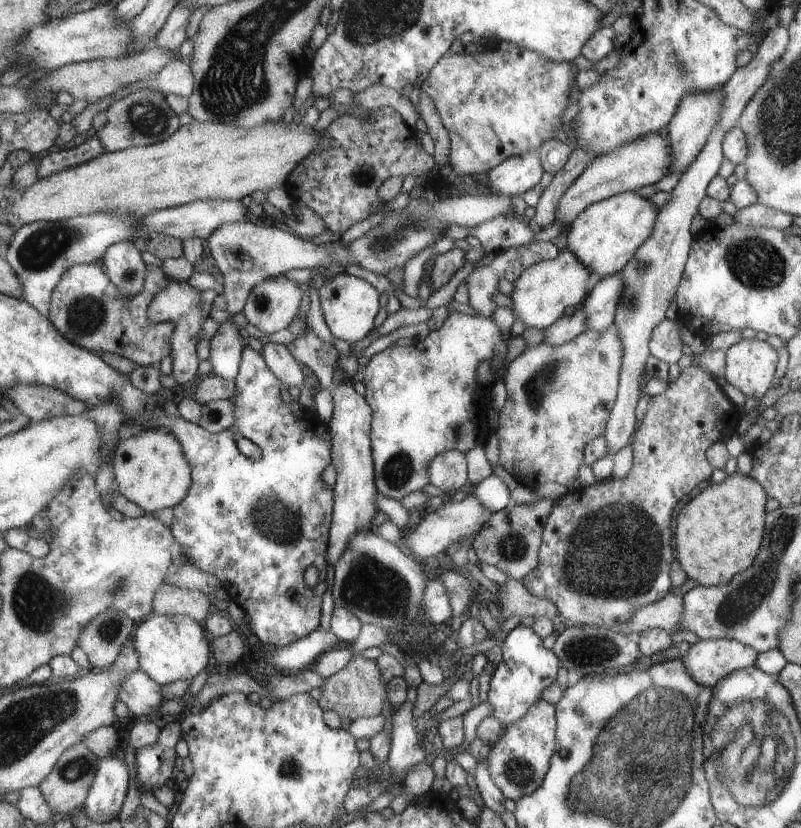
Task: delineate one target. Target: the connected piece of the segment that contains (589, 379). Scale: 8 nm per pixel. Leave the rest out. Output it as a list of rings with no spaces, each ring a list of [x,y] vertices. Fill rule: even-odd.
[[[612,322],[609,327],[602,331],[587,329],[562,345],[550,345],[545,341],[540,341],[531,347],[525,347],[519,355],[515,356],[515,358],[508,363],[506,374],[503,378],[504,387],[507,392],[507,400],[505,400],[505,406],[499,409],[499,426],[494,433],[498,438],[500,465],[507,473],[515,478],[518,483],[530,489],[535,489],[539,485],[545,485],[547,483],[562,485],[575,478],[577,468],[581,466],[581,456],[584,456],[584,450],[587,444],[593,441],[595,437],[602,435],[606,428],[606,422],[612,410],[611,406],[614,406],[614,400],[617,396],[618,374],[620,373],[619,364],[622,364],[622,352],[621,339],[618,337],[618,327]]]

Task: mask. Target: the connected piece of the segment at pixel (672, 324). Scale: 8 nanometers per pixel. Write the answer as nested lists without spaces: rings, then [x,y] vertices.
[[[663,317],[663,320],[659,321],[653,332],[650,333],[650,356],[654,356],[668,365],[673,364],[682,355],[682,343],[675,320]]]

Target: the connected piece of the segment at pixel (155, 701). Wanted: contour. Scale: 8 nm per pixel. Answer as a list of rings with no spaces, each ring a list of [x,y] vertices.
[[[134,671],[122,679],[118,698],[136,719],[145,719],[157,712],[165,699],[161,687],[146,672]]]

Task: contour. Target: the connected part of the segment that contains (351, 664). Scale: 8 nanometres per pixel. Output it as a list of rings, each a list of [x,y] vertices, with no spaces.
[[[359,653],[351,655],[347,664],[335,674],[323,678],[319,690],[319,706],[323,710],[333,710],[340,718],[349,721],[359,717],[377,716],[381,712],[381,704],[385,702],[385,686],[381,682],[381,674],[375,666],[375,660],[365,659]]]

